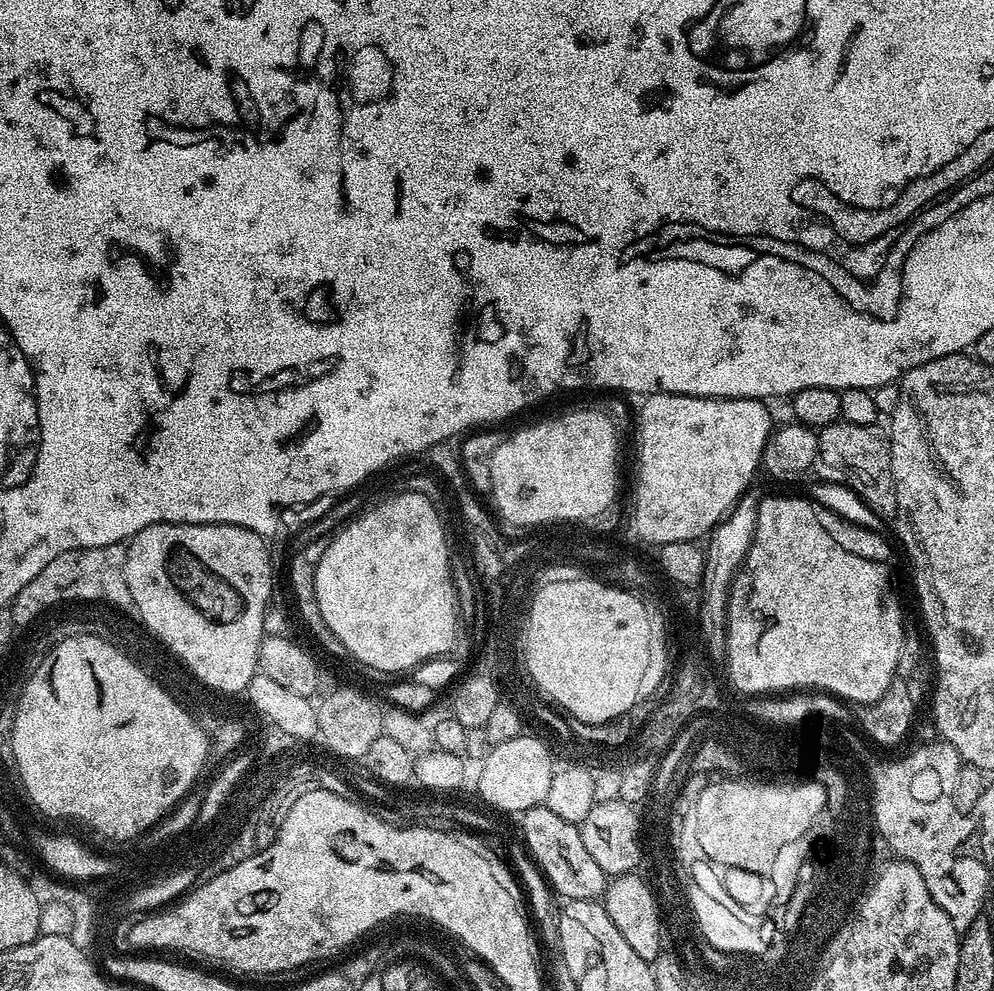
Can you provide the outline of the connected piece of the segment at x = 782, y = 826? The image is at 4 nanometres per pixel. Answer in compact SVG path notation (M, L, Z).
M716 778L702 790L697 800L698 838L694 844L716 866L749 868L766 874L767 864L776 856L776 848L781 847L778 840L784 840L784 834L792 840L807 828L822 807L823 796L813 785L759 787L754 778L744 779Z

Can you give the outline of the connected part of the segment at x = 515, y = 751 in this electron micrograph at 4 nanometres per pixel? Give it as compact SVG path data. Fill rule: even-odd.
M521 734L518 738L510 738L510 742L495 745L479 765L480 796L500 812L523 814L531 808L541 807L546 794L550 794L550 778L554 771L552 756L538 737L528 735Z

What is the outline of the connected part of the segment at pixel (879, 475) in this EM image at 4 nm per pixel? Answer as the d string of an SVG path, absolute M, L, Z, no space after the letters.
M837 420L835 424L819 429L814 472L821 481L838 483L848 487L884 522L896 514L896 491L889 433L880 429L879 423L870 426L854 426L854 422Z

